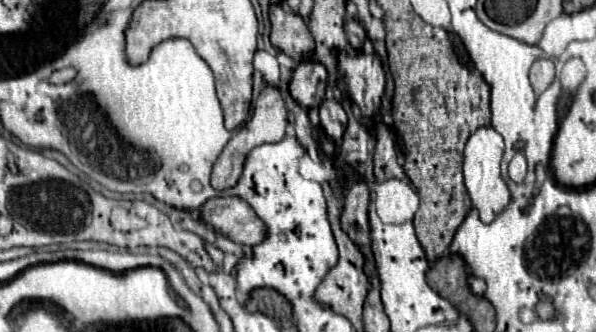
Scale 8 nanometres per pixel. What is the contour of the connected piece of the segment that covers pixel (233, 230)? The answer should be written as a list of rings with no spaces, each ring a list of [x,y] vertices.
[[[237,196],[213,198],[201,208],[201,218],[233,242],[255,246],[267,238],[265,222]]]

